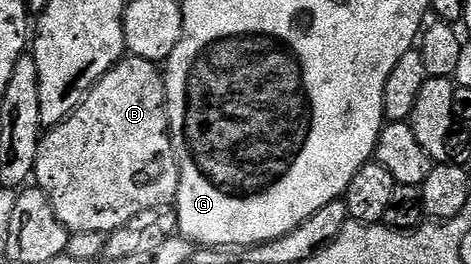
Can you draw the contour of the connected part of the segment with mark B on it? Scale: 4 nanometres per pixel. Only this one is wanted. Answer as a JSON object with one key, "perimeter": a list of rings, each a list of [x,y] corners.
{"perimeter":[[[133,56],[123,57],[110,69],[98,83],[92,87],[65,121],[59,122],[57,126],[51,126],[43,133],[36,152],[36,164],[32,175],[37,189],[43,190],[60,220],[71,234],[76,233],[100,233],[109,236],[114,230],[118,230],[128,220],[140,216],[140,212],[155,210],[161,206],[171,205],[178,197],[178,161],[172,148],[170,129],[168,128],[168,116],[166,115],[166,79],[163,71],[155,63],[135,58]]]}

